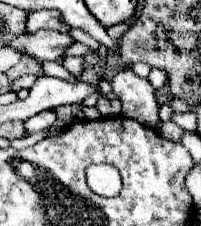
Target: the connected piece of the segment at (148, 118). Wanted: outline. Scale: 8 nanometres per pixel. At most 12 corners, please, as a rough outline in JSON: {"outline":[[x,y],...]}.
{"outline":[[129,68],[113,78],[125,118],[157,128],[159,104],[149,80]]}

